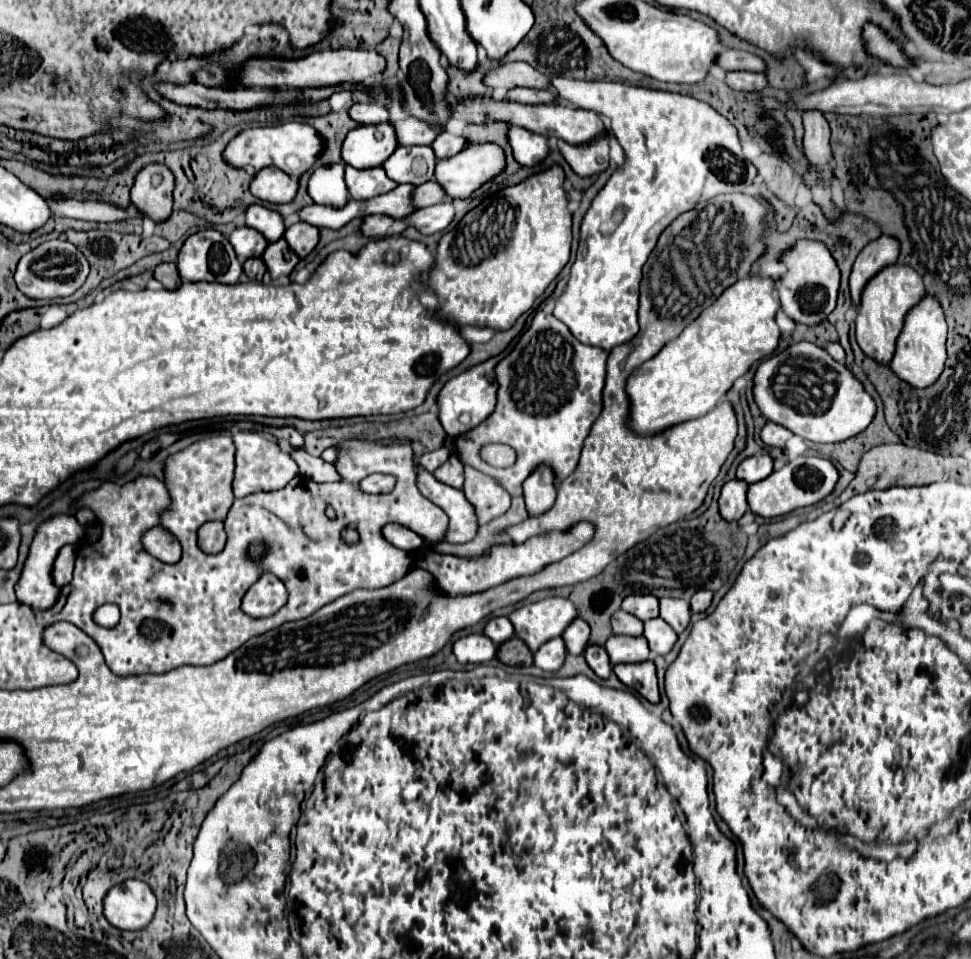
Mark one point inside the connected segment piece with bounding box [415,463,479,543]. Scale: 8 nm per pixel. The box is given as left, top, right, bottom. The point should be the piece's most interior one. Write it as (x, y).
(463, 525)

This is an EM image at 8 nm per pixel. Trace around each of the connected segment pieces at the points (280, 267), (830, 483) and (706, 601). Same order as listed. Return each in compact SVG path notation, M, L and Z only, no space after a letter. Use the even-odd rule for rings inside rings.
M279 239L275 243L269 243L269 247L265 249L263 257L261 257L271 273L273 279L277 277L289 277L291 271L295 269L295 265L299 263L297 255L291 251L291 247L287 245L285 239Z
M797 457L787 463L783 469L773 471L769 477L761 479L761 483L751 483L747 491L747 501L753 513L761 517L777 517L785 515L793 509L813 505L827 497L839 479L837 469L829 459L823 457Z
M709 589L697 591L697 593L691 597L691 611L693 611L693 613L703 613L703 611L707 611L707 607L711 605L711 599L713 599L713 593L711 593Z

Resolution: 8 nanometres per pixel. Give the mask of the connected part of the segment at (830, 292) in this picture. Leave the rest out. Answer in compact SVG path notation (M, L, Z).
M801 239L793 247L783 251L779 261L787 267L777 287L783 311L797 323L805 325L821 323L835 309L839 291L839 267L829 249L825 247L825 243L817 239Z

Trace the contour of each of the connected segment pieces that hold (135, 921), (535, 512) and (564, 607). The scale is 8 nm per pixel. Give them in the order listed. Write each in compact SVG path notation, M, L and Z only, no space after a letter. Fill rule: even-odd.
M127 879L105 897L105 917L117 929L143 929L151 923L157 897L141 879Z
M539 467L531 477L523 483L527 513L531 517L539 517L555 503L557 489L553 485L553 471L549 467Z
M547 597L519 607L509 615L515 635L535 653L545 641L561 637L567 623L577 617L575 605L565 597Z

